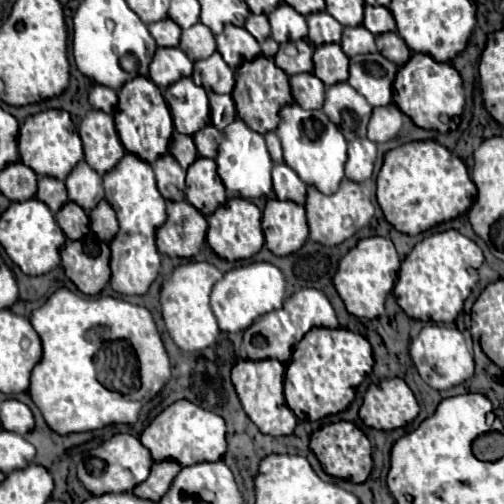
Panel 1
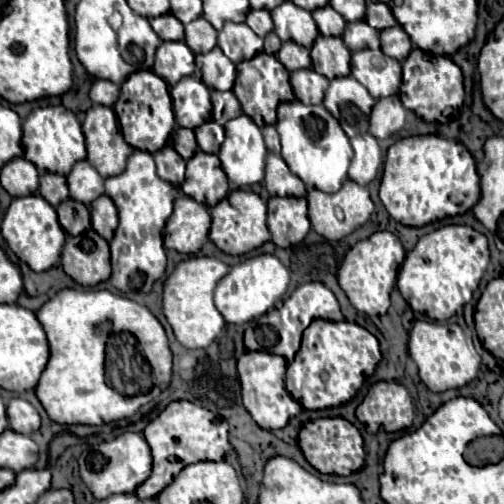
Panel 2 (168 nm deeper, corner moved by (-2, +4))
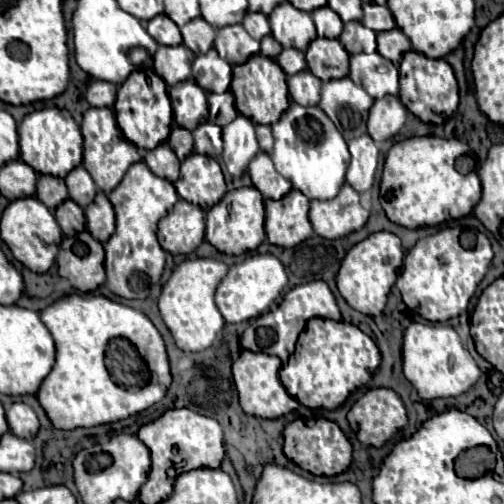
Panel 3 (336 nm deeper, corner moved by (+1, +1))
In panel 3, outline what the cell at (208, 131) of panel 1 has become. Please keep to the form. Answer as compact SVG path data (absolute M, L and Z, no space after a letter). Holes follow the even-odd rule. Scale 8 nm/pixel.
M202 123L192 131L194 135L194 151L217 157L223 149L222 128L214 123Z

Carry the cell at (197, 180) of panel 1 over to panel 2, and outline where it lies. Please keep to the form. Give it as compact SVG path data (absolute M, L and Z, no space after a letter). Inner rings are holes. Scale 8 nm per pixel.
M197 150L187 161L187 174L181 190L205 208L213 208L229 192L227 176L219 164L221 162L215 154L201 150Z

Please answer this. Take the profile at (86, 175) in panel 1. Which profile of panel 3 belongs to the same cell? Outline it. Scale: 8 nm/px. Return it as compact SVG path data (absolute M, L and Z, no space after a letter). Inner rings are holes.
M82 165L68 173L68 177L66 177L66 187L68 187L70 199L76 201L82 209L84 209L86 205L90 205L92 199L96 197L96 185L94 185L90 173L88 173Z

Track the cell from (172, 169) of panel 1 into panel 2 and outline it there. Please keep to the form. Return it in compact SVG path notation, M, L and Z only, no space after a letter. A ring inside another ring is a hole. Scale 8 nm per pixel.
M173 146L161 148L159 152L153 154L153 160L157 164L157 176L175 188L181 188L185 176L185 160L175 152L175 148Z

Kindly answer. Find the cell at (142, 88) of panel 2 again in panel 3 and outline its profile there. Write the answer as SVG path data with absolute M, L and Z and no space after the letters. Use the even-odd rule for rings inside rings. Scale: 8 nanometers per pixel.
M152 69L132 71L132 75L118 89L118 99L114 103L114 111L116 111L116 121L118 121L124 137L142 151L150 151L152 147L158 147L160 143L164 143L168 139L172 123L174 123L166 83Z

